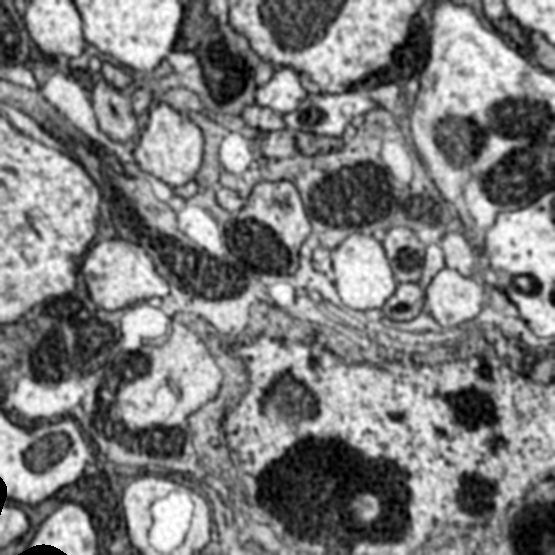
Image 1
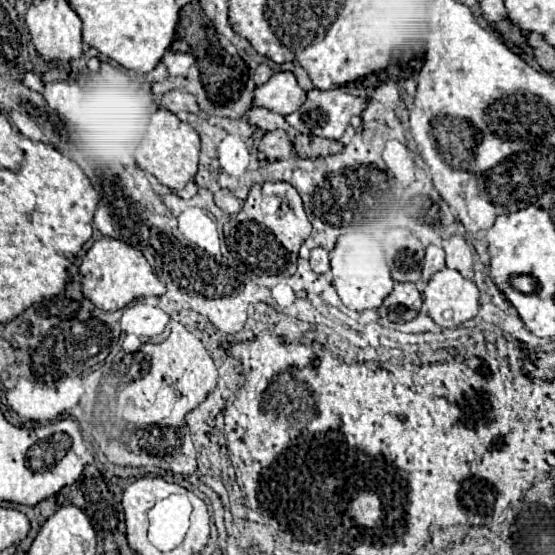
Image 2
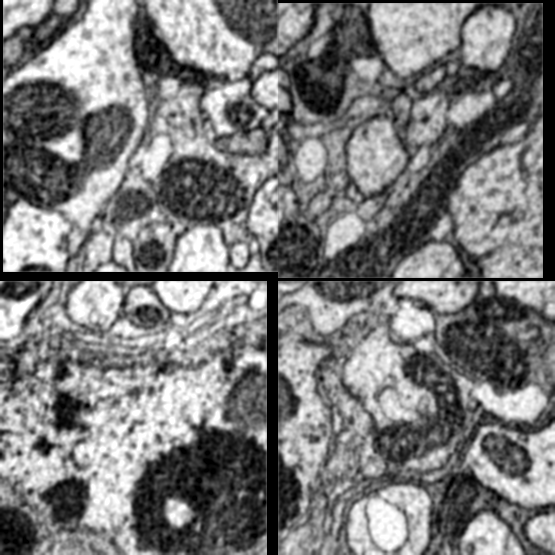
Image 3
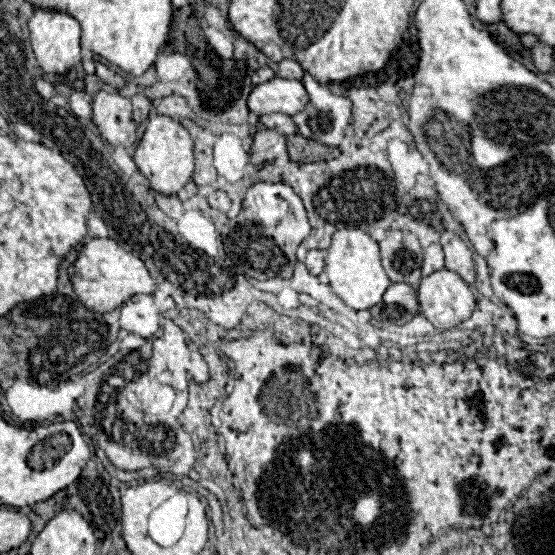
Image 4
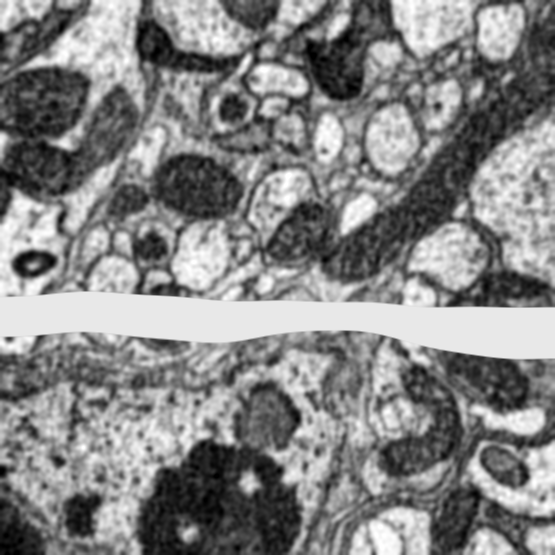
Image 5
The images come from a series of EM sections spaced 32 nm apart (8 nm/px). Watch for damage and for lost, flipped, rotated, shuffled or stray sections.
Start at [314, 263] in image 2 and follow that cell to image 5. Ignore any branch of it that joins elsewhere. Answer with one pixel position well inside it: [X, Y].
[243, 249]

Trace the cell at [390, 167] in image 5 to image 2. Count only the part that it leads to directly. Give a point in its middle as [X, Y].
[170, 150]

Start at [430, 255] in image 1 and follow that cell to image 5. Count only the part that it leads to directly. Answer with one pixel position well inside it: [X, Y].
[122, 243]

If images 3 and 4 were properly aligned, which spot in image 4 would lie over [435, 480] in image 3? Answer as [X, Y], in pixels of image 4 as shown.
[119, 477]

